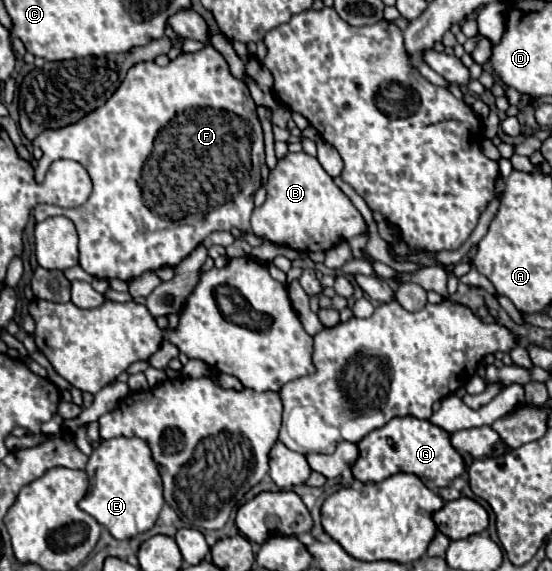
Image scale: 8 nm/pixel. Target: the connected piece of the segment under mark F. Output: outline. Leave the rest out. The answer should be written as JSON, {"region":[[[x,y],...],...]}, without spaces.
{"region":[[[209,44],[199,52],[179,54],[165,68],[157,66],[155,62],[139,62],[137,66],[133,66],[127,72],[121,86],[115,90],[115,94],[101,108],[93,110],[93,114],[87,114],[85,118],[81,118],[81,122],[75,122],[73,126],[67,126],[67,128],[61,128],[61,130],[41,132],[33,140],[33,144],[43,150],[43,158],[39,160],[39,166],[35,170],[37,182],[43,182],[45,174],[49,170],[49,164],[53,164],[55,160],[61,160],[61,158],[79,162],[93,180],[93,192],[91,192],[89,200],[83,206],[79,206],[79,208],[59,208],[59,206],[51,206],[51,204],[39,204],[33,212],[33,216],[35,216],[37,222],[41,222],[43,218],[51,218],[51,216],[71,218],[75,222],[77,234],[79,234],[79,264],[85,272],[89,272],[95,278],[105,278],[105,280],[107,278],[119,278],[119,280],[129,282],[129,280],[141,276],[147,270],[159,270],[161,266],[177,266],[185,256],[189,256],[203,242],[203,238],[207,238],[215,230],[225,230],[225,232],[229,232],[231,228],[237,228],[241,232],[251,230],[249,228],[249,218],[251,218],[251,212],[253,212],[253,194],[261,184],[261,164],[265,160],[263,128],[261,128],[261,122],[259,122],[259,116],[257,116],[257,106],[255,106],[255,102],[249,94],[249,88],[241,80],[231,76],[225,58]]]}

